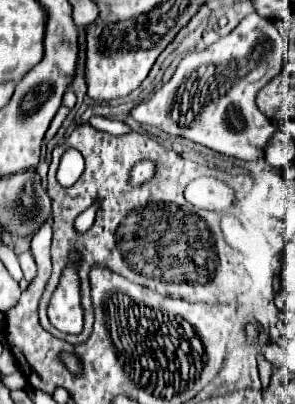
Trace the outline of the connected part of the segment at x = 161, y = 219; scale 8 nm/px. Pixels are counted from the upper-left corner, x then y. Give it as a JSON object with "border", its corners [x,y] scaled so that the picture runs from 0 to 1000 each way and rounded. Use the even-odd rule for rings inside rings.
{"border":[[[298,302],[254,312],[247,327],[220,342],[220,351],[207,351],[180,371],[180,401],[159,431],[166,446],[159,480],[180,510],[186,569],[180,569],[180,609],[173,609],[180,683],[132,752],[139,807],[166,827],[214,837],[241,851],[275,851],[302,837],[315,817],[315,772],[302,743],[302,668],[322,653],[363,658],[369,668],[390,668],[397,678],[417,678],[458,703],[498,708],[532,728],[614,738],[627,748],[634,738],[675,738],[675,748],[702,748],[702,752],[797,748],[831,703],[831,678],[790,678],[790,619],[756,599],[749,564],[742,564],[749,535],[742,525],[661,515],[620,485],[627,460],[675,436],[742,441],[736,421],[702,416],[688,406],[668,411],[661,401],[627,396],[600,376],[559,371],[498,332],[444,327],[417,342],[390,342],[363,327],[336,327]],[[220,366],[261,366],[288,391],[288,426],[234,465],[214,465],[186,446],[200,391]],[[485,391],[525,396],[532,431],[512,450],[498,450],[498,460],[471,460],[471,470],[444,470],[444,460],[431,460],[431,431],[444,411]],[[322,500],[336,500],[342,515],[336,540],[322,540],[322,554],[302,574],[261,579],[247,564],[254,535]],[[247,619],[268,624],[261,683],[275,703],[275,757],[288,782],[275,827],[200,822],[186,817],[186,807],[173,807],[159,787],[169,738],[186,713],[200,708],[200,688]]]}

